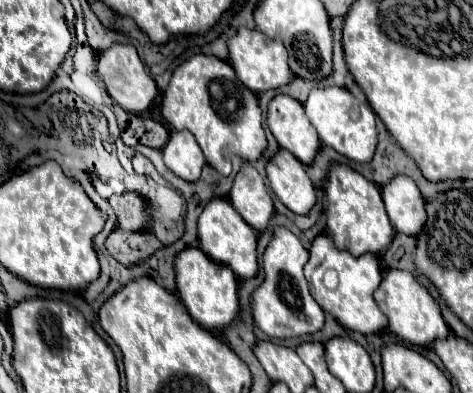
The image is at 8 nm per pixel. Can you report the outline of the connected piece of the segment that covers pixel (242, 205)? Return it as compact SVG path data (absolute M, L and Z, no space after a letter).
M252 166L242 168L242 172L236 176L230 190L230 202L256 230L264 230L274 214L274 204L266 190L264 178Z

